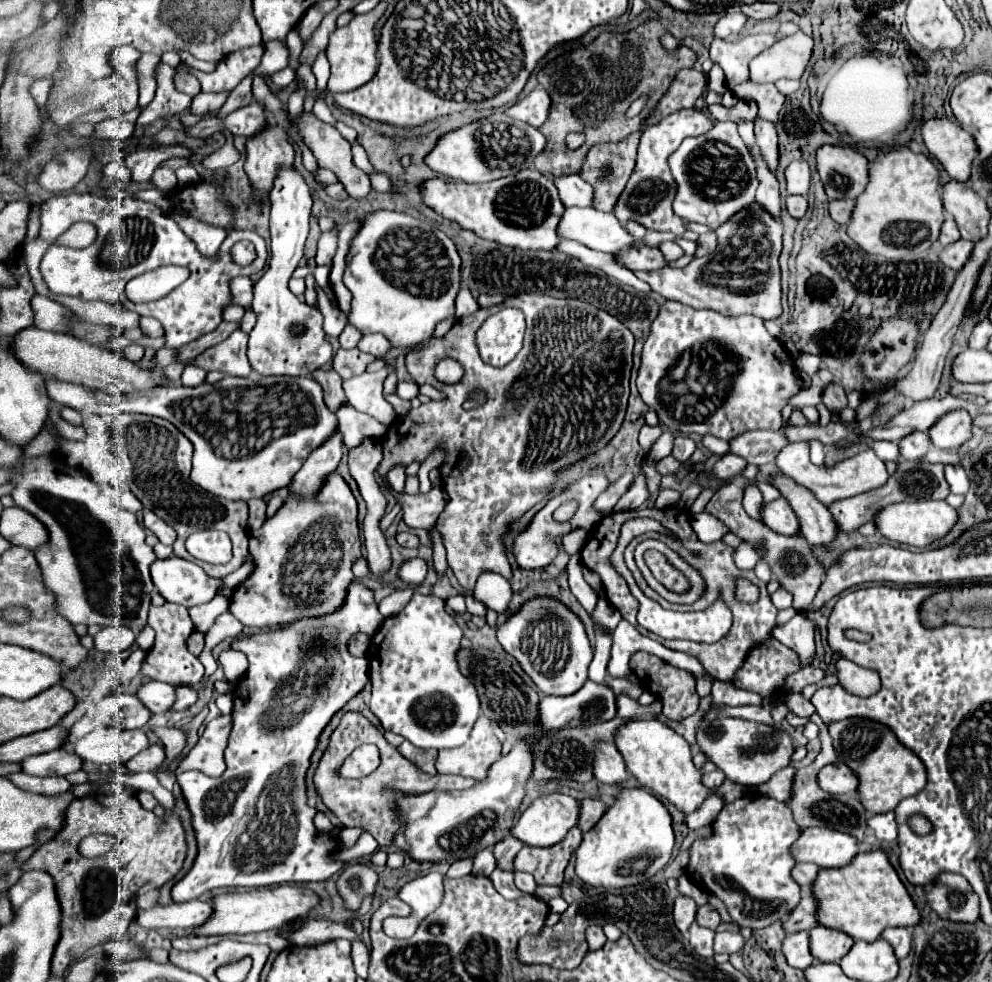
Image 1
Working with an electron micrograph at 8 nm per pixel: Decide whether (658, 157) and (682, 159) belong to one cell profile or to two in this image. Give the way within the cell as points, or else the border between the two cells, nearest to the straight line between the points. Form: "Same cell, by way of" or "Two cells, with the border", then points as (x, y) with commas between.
Two cells, with the border (675, 199), (677, 183), (673, 178), (672, 172), (669, 170), (669, 156), (672, 156), (673, 152), (678, 150), (684, 139), (702, 136), (710, 132)

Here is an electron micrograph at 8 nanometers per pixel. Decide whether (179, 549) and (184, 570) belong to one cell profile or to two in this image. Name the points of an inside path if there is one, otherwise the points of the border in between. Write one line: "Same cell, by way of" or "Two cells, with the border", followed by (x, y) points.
Two cells, with the border (173, 556), (196, 562), (214, 579), (224, 579), (245, 563)

